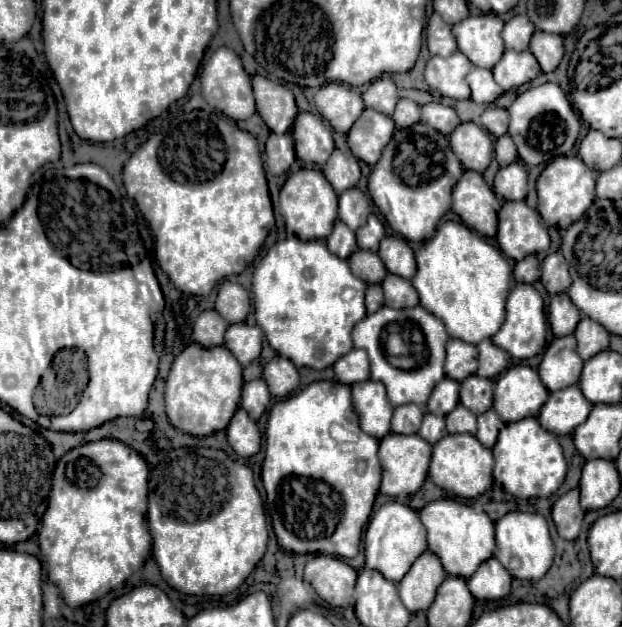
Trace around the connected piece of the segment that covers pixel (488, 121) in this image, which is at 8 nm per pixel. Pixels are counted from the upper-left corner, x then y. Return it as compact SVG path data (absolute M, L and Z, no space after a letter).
M487 108L481 114L481 124L493 134L493 136L503 136L507 134L507 126L509 126L509 114L503 108Z

